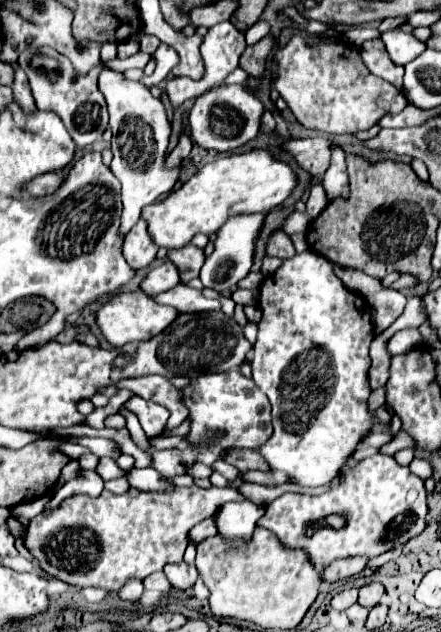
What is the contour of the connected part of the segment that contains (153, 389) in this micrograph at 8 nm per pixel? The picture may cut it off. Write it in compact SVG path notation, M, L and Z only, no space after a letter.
M139 376L139 378L125 378L117 382L117 388L127 388L133 394L157 402L165 406L171 412L171 418L167 422L167 428L179 426L187 418L187 410L181 402L181 392L173 384L169 384L163 376Z

